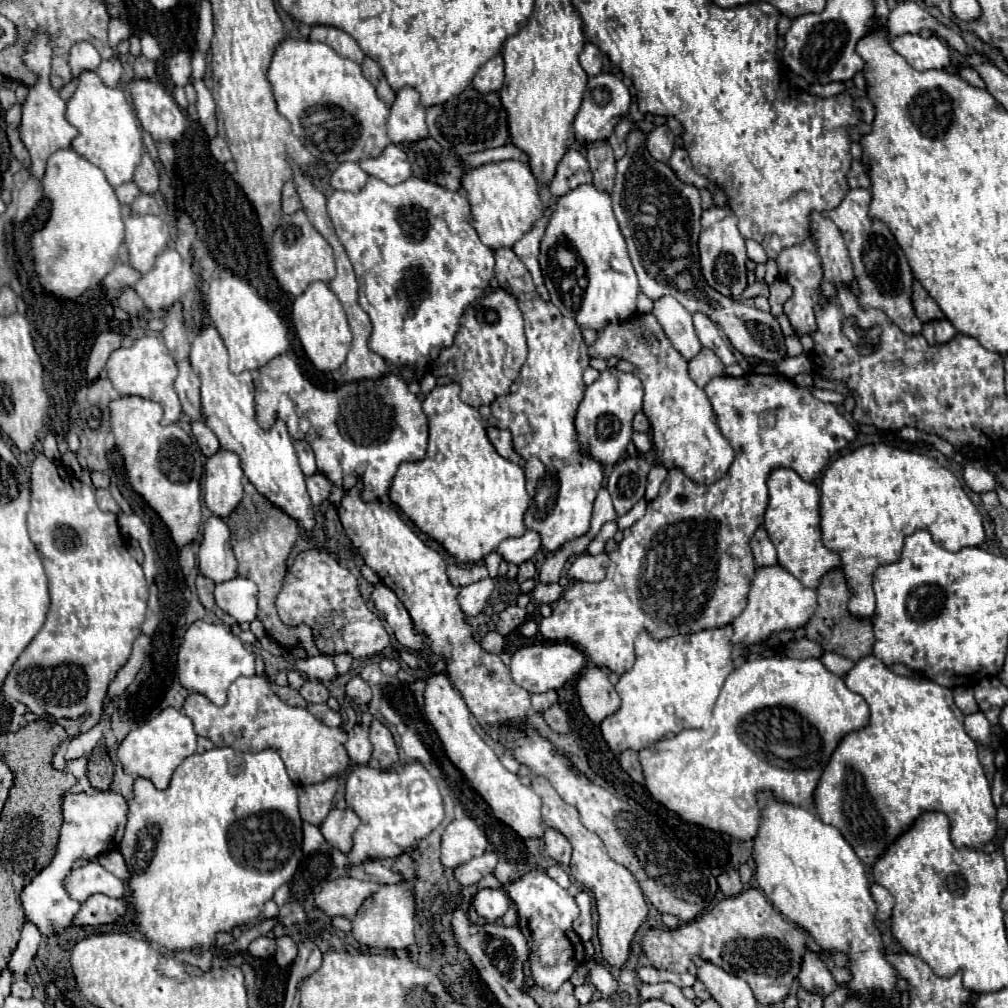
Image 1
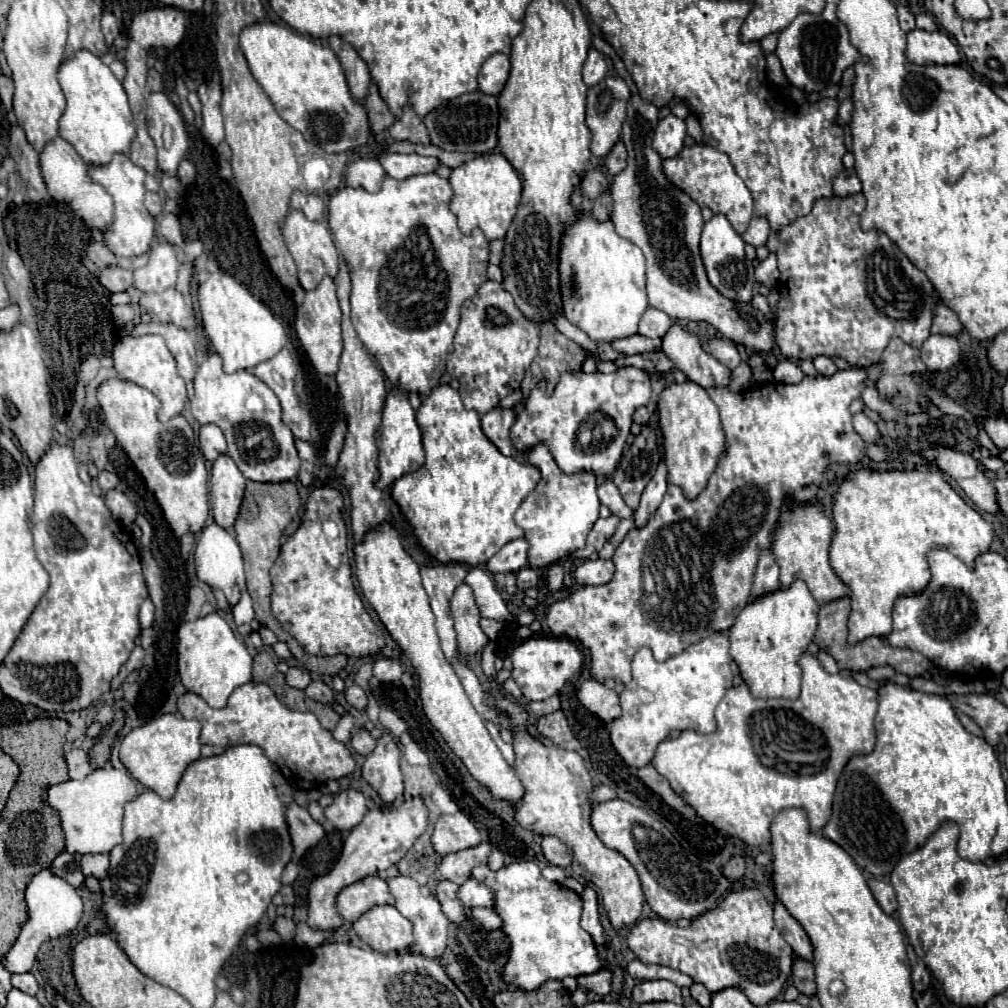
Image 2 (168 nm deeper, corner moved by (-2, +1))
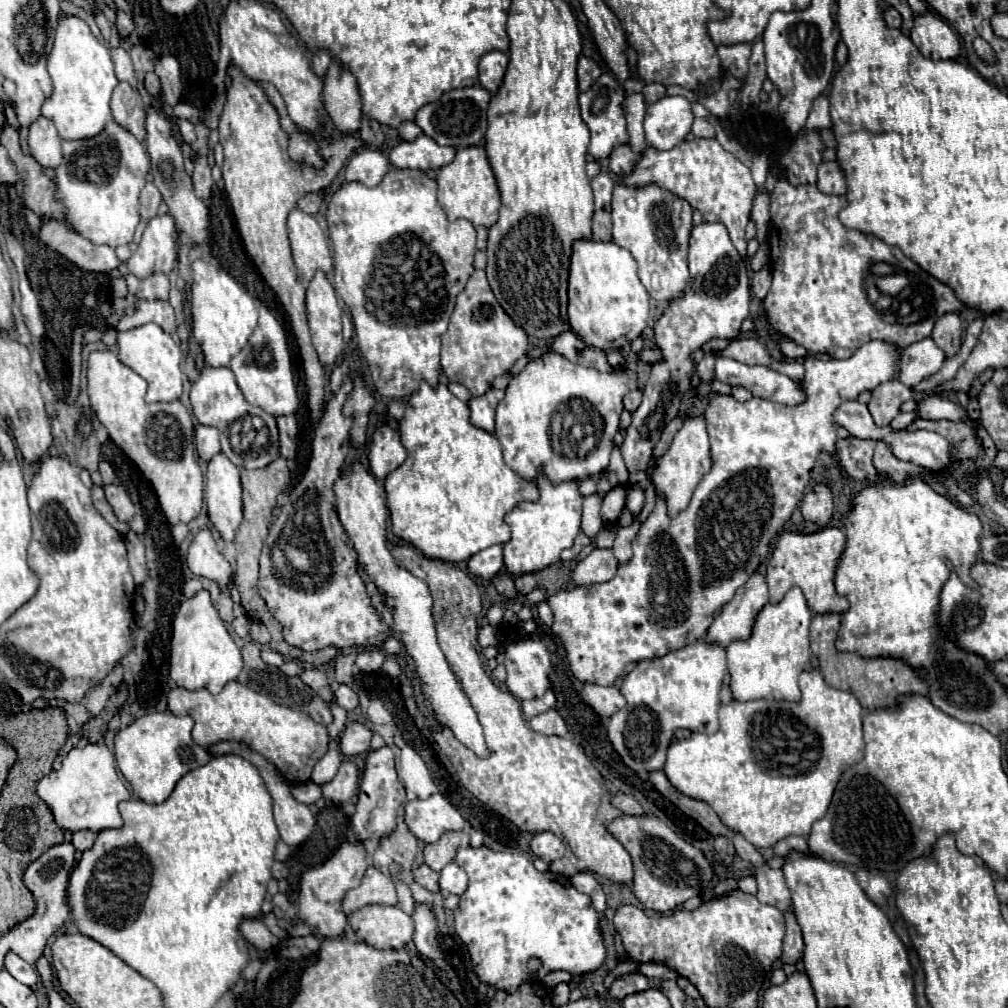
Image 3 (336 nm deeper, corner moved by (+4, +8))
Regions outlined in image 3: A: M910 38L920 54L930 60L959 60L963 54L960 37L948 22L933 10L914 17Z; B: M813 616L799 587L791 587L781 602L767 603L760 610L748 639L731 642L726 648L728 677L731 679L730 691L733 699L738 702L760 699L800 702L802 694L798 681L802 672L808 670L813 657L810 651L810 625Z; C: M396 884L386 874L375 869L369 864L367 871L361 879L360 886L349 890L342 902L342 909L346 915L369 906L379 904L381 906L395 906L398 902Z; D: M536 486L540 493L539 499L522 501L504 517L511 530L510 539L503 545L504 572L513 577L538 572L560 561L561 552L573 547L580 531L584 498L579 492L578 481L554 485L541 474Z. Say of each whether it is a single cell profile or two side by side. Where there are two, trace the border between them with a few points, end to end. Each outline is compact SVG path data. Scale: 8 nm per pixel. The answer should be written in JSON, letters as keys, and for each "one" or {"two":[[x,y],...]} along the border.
{"A":"one","B":"one","C":"one","D":"one"}

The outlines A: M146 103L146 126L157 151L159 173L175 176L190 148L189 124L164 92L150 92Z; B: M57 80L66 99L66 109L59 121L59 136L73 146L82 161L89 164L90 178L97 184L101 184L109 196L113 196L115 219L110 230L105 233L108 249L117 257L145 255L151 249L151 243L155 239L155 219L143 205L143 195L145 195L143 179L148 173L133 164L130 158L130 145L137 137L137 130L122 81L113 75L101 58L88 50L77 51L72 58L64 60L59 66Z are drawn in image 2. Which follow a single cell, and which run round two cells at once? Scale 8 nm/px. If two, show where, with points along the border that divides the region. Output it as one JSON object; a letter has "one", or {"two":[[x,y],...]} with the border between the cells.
{"A":"one","B":{"two":[[129,156],[117,153],[106,164],[89,166]]}}

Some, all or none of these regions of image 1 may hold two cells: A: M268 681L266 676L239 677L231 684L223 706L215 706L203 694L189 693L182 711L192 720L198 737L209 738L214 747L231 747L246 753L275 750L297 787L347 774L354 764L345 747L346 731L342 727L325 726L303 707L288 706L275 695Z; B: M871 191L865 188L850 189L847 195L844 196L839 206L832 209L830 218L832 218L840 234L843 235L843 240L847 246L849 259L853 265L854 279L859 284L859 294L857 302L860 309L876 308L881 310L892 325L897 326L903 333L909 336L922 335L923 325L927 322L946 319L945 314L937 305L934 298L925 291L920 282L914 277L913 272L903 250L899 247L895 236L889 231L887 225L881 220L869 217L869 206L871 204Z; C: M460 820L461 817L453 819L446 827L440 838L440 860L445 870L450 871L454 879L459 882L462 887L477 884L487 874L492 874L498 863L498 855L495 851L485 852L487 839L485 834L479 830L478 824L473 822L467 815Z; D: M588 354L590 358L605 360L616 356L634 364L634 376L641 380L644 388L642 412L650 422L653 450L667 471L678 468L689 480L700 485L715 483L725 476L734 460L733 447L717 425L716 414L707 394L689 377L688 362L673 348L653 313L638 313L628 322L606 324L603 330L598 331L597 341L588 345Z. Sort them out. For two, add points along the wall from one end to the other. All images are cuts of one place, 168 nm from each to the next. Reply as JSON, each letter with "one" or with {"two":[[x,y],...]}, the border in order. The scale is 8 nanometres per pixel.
{"A":"one","B":{"two":[[915,278],[913,280],[911,300],[914,312],[924,322]]},"C":{"two":[[484,852],[460,862],[450,871]]},"D":"one"}

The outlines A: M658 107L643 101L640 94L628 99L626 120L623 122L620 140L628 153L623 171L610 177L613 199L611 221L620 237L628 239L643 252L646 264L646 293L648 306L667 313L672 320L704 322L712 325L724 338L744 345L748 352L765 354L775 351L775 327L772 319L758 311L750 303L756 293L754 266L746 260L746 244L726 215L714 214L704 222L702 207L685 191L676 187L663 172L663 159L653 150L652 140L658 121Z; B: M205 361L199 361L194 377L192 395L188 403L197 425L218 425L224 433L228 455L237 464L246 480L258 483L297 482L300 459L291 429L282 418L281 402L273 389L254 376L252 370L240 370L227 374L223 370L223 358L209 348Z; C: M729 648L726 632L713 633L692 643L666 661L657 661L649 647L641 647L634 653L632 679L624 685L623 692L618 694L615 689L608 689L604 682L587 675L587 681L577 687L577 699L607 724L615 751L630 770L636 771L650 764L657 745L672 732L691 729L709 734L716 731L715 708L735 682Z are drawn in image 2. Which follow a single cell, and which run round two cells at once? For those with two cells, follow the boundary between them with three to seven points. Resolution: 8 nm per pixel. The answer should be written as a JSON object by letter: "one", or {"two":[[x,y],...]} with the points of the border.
{"A":{"two":[[704,222],[699,238],[699,253],[708,281],[728,298],[735,301],[749,302]]},"B":"one","C":{"two":[[619,694],[620,715],[607,725]]}}

